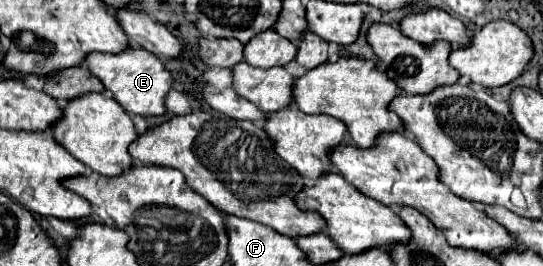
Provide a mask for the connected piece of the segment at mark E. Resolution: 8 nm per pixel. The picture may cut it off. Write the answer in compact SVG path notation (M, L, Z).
M125 50L121 54L89 54L85 58L87 70L97 76L105 90L115 94L115 100L131 114L139 116L163 116L165 96L173 88L173 76L163 68L163 62L147 50Z

